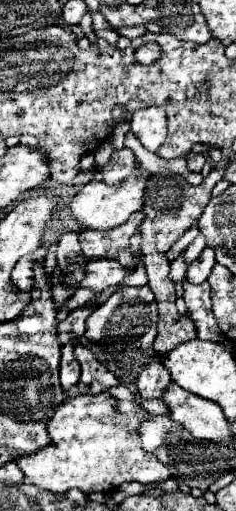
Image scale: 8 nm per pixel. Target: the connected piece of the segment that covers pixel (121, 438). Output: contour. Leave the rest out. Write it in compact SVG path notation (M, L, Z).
M110 393L66 399L48 421L52 445L38 453L18 457L16 465L32 485L52 493L64 493L72 487L86 495L110 493L126 481L138 481L144 485L164 481L170 477L168 467L152 453L144 451L138 441L138 427L146 417L148 411L140 403L118 401Z

